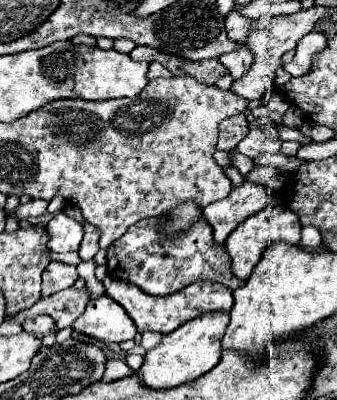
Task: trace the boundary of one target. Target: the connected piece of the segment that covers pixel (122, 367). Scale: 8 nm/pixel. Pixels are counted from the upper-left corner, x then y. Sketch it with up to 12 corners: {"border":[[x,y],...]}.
{"border":[[107,359],[103,381],[117,381],[133,369],[119,359]]}

